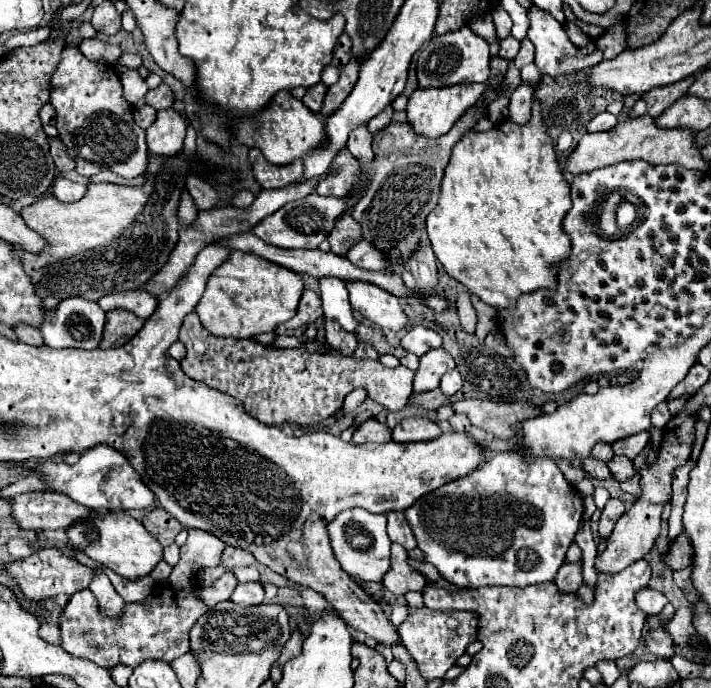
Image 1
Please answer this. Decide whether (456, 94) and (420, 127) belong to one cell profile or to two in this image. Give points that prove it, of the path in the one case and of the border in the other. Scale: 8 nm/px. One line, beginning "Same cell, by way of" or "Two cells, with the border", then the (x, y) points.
Same cell, by way of (445, 113), (427, 128)

